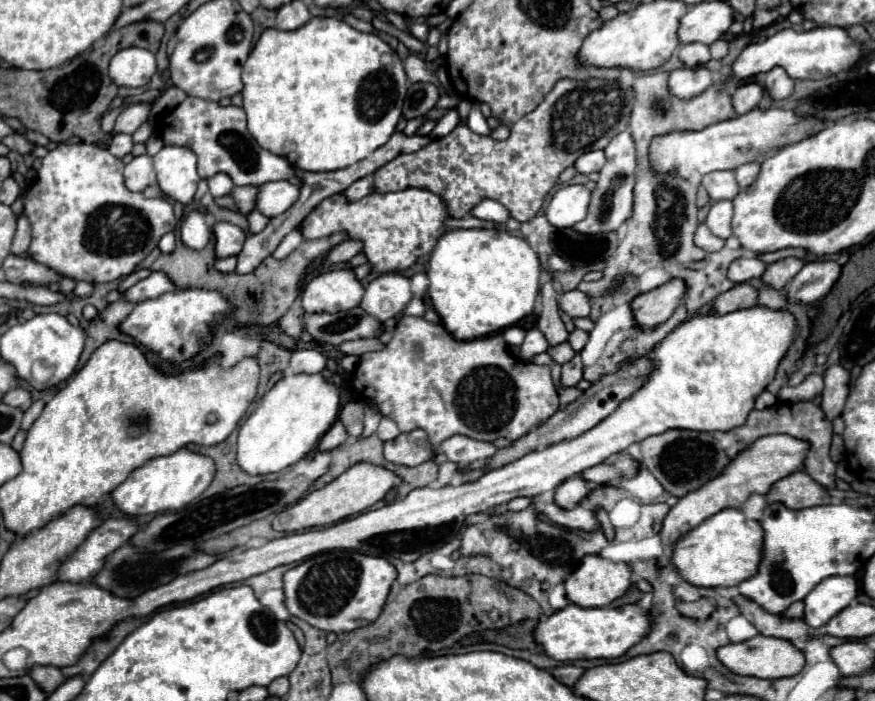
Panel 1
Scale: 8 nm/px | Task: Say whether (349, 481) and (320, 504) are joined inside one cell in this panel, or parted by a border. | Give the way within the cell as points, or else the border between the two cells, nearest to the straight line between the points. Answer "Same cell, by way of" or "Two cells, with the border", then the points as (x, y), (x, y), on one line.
Same cell, by way of (332, 492)

